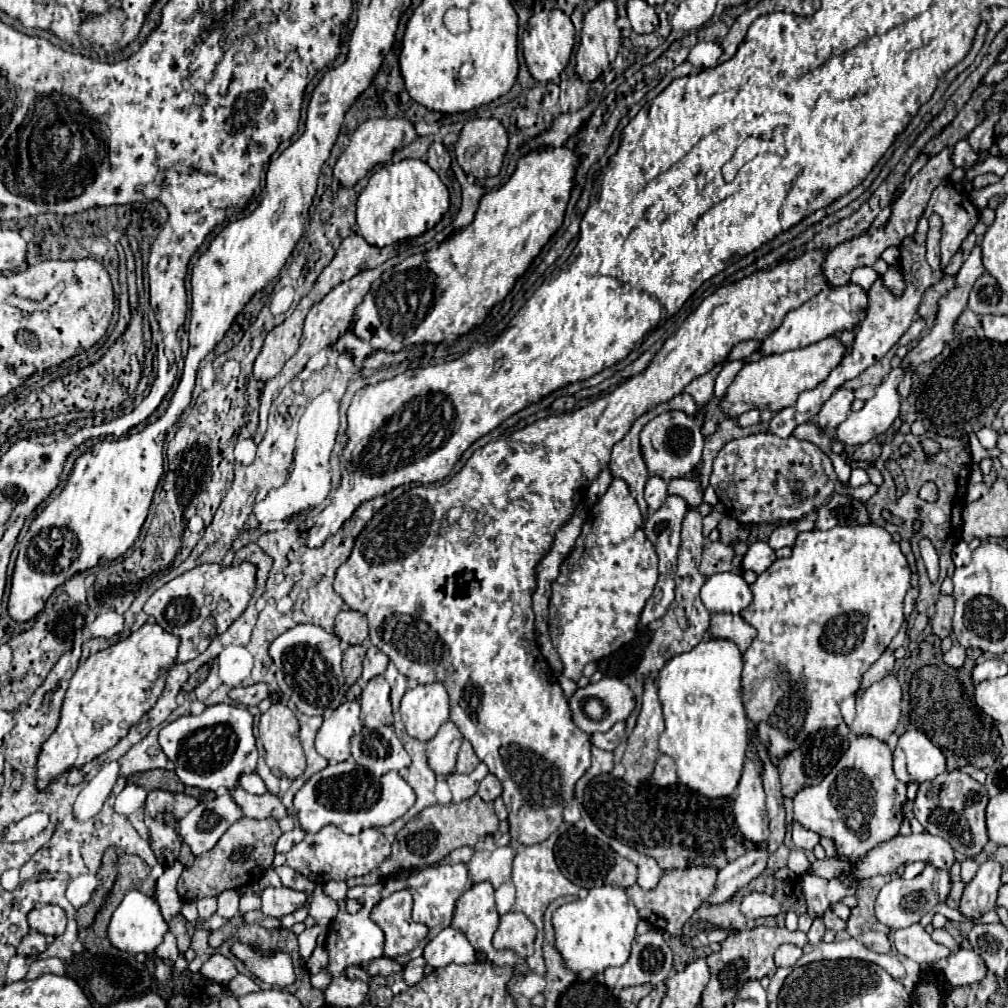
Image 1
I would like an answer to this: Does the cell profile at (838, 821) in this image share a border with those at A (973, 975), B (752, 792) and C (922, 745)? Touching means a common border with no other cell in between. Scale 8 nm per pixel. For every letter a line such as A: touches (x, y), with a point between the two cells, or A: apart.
A: apart
B: apart
C: touches (893, 770)

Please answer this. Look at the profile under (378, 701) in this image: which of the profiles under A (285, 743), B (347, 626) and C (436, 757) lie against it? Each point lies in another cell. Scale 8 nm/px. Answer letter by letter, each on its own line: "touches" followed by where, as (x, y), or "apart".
A: apart
B: apart
C: apart

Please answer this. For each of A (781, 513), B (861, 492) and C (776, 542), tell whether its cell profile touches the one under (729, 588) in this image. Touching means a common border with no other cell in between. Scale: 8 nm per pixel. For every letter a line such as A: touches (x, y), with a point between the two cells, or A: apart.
A: apart
B: apart
C: apart

